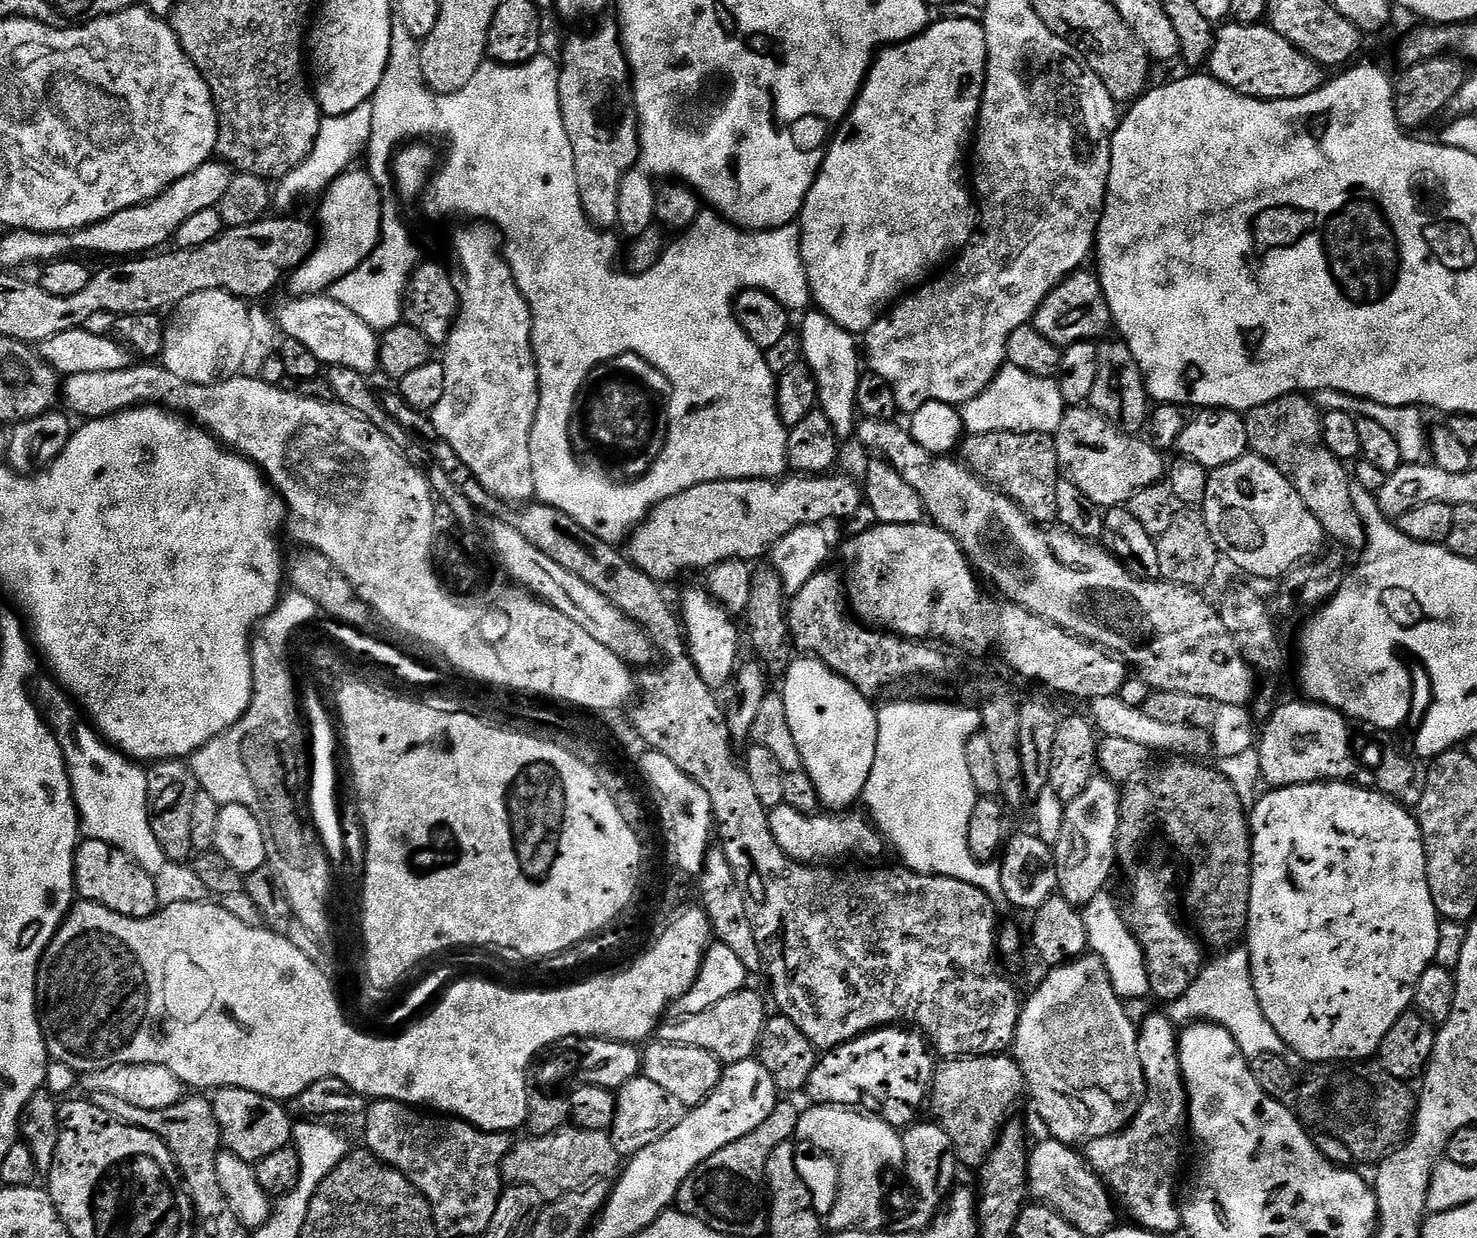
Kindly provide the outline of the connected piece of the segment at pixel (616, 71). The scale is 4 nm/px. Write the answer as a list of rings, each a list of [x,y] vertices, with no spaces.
[[[615,23],[600,24],[589,32],[580,32],[577,36],[570,37],[564,44],[564,57],[559,57],[558,63],[562,122],[566,126],[566,134],[570,138],[570,146],[576,159],[580,203],[585,209],[593,210],[603,202],[604,196],[619,197],[624,176],[631,168],[636,167],[636,161],[640,159],[640,117],[636,115],[628,59],[624,53],[624,42],[620,39],[619,27]]]

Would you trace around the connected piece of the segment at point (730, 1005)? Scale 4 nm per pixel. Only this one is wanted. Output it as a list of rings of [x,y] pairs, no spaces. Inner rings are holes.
[[[750,991],[730,994],[720,1002],[714,1002],[714,1006],[710,1006],[708,1010],[693,1016],[676,1018],[673,1024],[661,1023],[658,1029],[659,1043],[694,1046],[708,1056],[716,1056],[724,1066],[753,1059],[757,1055],[760,1039],[764,1037],[764,1025],[770,1019],[770,1012],[764,1009],[763,998]]]

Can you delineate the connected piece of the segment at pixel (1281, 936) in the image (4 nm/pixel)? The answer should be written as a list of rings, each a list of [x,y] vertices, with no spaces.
[[[1321,782],[1272,788],[1264,797],[1261,795],[1250,808],[1252,885],[1246,947],[1252,967],[1252,985],[1262,1006],[1262,1014],[1266,1014],[1270,1026],[1274,1026],[1274,1030],[1291,1051],[1293,1048],[1302,1059],[1312,1060],[1308,1062],[1313,1065],[1325,1062],[1364,1062],[1375,1057],[1386,1034],[1390,1034],[1394,1022],[1398,1022],[1398,1018],[1402,1018],[1413,1007],[1416,983],[1420,981],[1424,971],[1432,967],[1437,959],[1436,951],[1440,948],[1442,917],[1436,911],[1434,898],[1430,894],[1428,863],[1419,820],[1409,809],[1395,804],[1389,796],[1383,796],[1371,787],[1359,788],[1356,784],[1348,783]]]

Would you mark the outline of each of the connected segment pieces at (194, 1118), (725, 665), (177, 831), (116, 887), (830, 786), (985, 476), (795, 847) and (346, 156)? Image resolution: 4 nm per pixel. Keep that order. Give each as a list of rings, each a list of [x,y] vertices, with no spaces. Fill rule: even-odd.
[[[105,1092],[91,1093],[90,1099],[94,1106],[105,1110],[120,1123],[128,1124],[134,1128],[146,1129],[146,1131],[159,1136],[161,1141],[168,1145],[169,1152],[176,1160],[188,1161],[188,1164],[213,1164],[216,1167],[221,1164],[219,1159],[222,1151],[220,1127],[213,1114],[212,1103],[208,1098],[188,1096],[174,1107],[162,1111],[143,1110],[142,1107],[131,1106],[128,1102],[123,1102],[122,1098]],[[212,1156],[215,1156],[216,1160],[212,1159]],[[208,1160],[214,1161],[208,1162]]]
[[[703,587],[692,588],[685,594],[682,628],[688,631],[688,644],[692,647],[690,649],[692,664],[713,690],[720,690],[720,687],[727,680],[729,683],[738,671],[742,632],[741,629],[740,632],[736,629],[736,624],[731,619],[733,617],[728,609],[717,603]]]
[[[183,759],[157,760],[147,769],[148,811],[150,836],[160,843],[169,861],[188,862],[193,859],[192,827],[194,826],[194,802],[200,793],[200,784],[191,767]]]
[[[85,839],[76,850],[76,891],[80,900],[104,904],[123,916],[135,920],[155,916],[161,907],[153,873],[131,864],[121,849],[97,840]]]
[[[815,658],[793,659],[782,680],[790,734],[794,734],[798,754],[814,786],[817,801],[823,807],[825,804],[828,810],[851,809],[848,807],[863,797],[870,770],[874,766],[878,742],[877,709],[871,708],[869,697],[846,682],[846,678]]]
[[[1044,432],[969,435],[963,441],[963,448],[963,463],[971,468],[981,480],[1016,501],[1029,516],[1055,517],[1058,510],[1057,484],[1060,481],[1062,469],[1056,453],[1056,441],[1051,435]]]
[[[787,802],[771,809],[768,814],[768,825],[778,842],[780,849],[791,858],[809,866],[815,865],[816,860],[840,860],[851,852],[862,852],[870,859],[876,860],[886,849],[886,841],[880,835],[871,819],[852,814],[805,814],[797,808],[792,808]]]
[[[371,101],[363,103],[362,106],[358,106],[358,108],[352,110],[350,114],[323,117],[320,122],[319,134],[318,138],[315,140],[314,149],[311,150],[310,154],[301,162],[301,164],[279,179],[276,186],[276,196],[279,203],[281,200],[284,204],[290,204],[298,196],[310,196],[316,193],[319,195],[326,191],[339,175],[348,170],[355,163],[353,161],[359,155],[361,157],[367,151],[373,122],[374,104]]]

